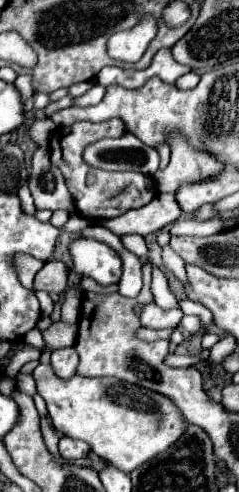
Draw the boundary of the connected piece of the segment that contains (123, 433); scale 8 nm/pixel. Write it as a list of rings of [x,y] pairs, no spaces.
[[[39,364],[33,372],[37,392],[47,404],[53,428],[61,436],[87,442],[99,458],[127,474],[167,450],[185,430],[181,410],[157,392],[127,384],[119,378],[83,378],[75,374],[63,380],[53,372],[51,364]]]

